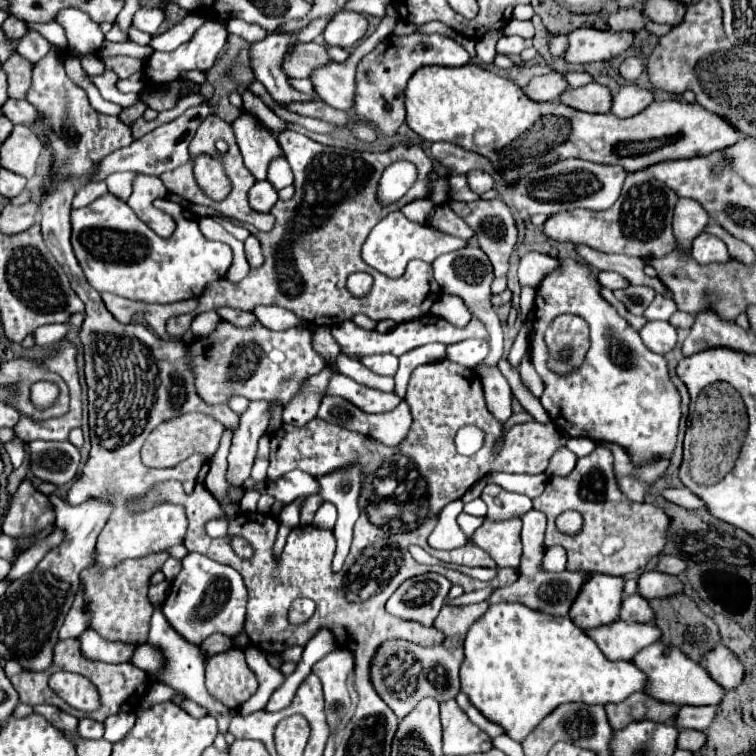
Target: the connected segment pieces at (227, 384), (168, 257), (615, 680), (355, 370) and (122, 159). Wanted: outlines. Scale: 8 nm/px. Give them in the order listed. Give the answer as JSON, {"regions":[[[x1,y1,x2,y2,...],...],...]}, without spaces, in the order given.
{"regions":[[[219,322,209,338,193,340,189,346,195,364,197,392,201,398,209,400,209,404,223,404,233,394,245,396,247,400,279,400,281,404,287,404,307,376,325,368,321,356,311,350,309,340,311,330,307,328,273,332,257,322,243,330,229,322]],[[105,194,97,200,93,200,89,206,73,210,71,212,71,244,75,250,75,256,85,272,85,278,97,292,111,292,129,300,147,302,147,304,173,304,189,298,197,298,207,284,213,280,221,280,231,264,231,248,221,242,207,240,199,230,199,218,183,208,177,202,171,200,155,200,155,208,167,212,175,220,175,232,169,238,157,236,145,222,141,222,135,212,129,208,129,204,113,194]],[[493,604,477,622,471,624,465,636,465,658,459,670,461,692,467,694,471,704,491,722,503,726,509,738,521,742,525,732,531,732,553,708,565,702,609,704,621,702,633,692,643,692,645,674,633,662,611,662,603,656,597,644,571,622,569,616,549,616,531,610,523,604]],[[343,356,343,358,337,362,337,368,339,368,341,374,353,378,355,382,361,382,363,386,377,388,377,390,387,390,387,392,393,392,393,390,395,390,395,382,393,382,393,378,377,376,377,374,365,370,365,366,361,366,355,358]],[[199,104,199,106,193,106,193,108,185,110,173,122,163,124,163,126,155,128,153,132,145,134,143,138,135,140,135,144,109,154,101,162,101,174,97,174,93,180,105,180,109,174,125,172,125,170,141,172,141,174,151,174,151,176,161,176,163,172,169,172,169,170,175,170,175,168,183,166,187,162,187,146,189,146,191,138,195,136,195,130,211,114,215,114,215,106,211,106,211,104]]]}

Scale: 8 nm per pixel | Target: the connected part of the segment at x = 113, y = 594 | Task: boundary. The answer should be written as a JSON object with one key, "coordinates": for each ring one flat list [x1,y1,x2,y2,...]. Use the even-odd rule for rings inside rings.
{"coordinates":[[167,552,157,556,147,556,145,560,125,560,121,568,95,568,91,564,85,572,81,572,81,580,85,582,85,608,93,614,91,628,101,636,117,642,137,642,143,644,149,634,149,620,153,614,153,606,147,598,147,588,151,576,161,568,161,564,169,558]]}

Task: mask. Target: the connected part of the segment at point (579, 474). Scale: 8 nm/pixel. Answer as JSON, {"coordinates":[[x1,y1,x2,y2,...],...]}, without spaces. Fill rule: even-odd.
{"coordinates":[[597,446,589,456,579,458,569,476,551,478,545,492,539,498,533,498,533,508,547,514,545,546,559,544,567,550,567,570,623,576,643,568,665,546,669,526,665,512,653,504,635,504,625,498,613,474,613,454,603,446],[563,510,577,510,583,516,583,530,577,536,557,532,553,520]]}

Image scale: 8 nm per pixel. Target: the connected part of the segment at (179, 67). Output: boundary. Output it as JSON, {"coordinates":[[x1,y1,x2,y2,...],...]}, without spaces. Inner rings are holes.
{"coordinates":[[207,20,195,34,189,42,181,44,177,50,173,52,155,52,147,64,145,64,145,76,147,76,147,84,167,84,169,80,177,80,179,78,179,72,183,70,207,70,213,66,217,54,221,52,221,48,225,46,225,36,227,36,227,30,221,22,213,22,213,20]]}

